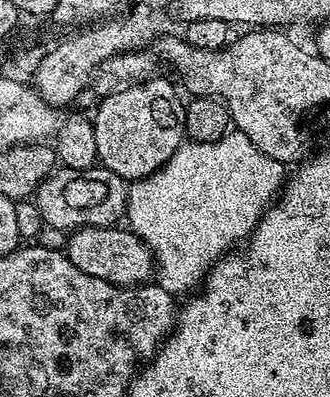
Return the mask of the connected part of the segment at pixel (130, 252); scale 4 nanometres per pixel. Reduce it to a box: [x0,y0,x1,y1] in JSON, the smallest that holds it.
[66,225,154,286]

